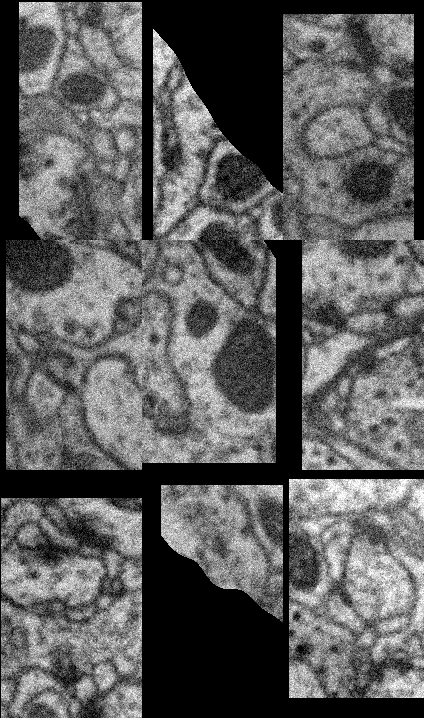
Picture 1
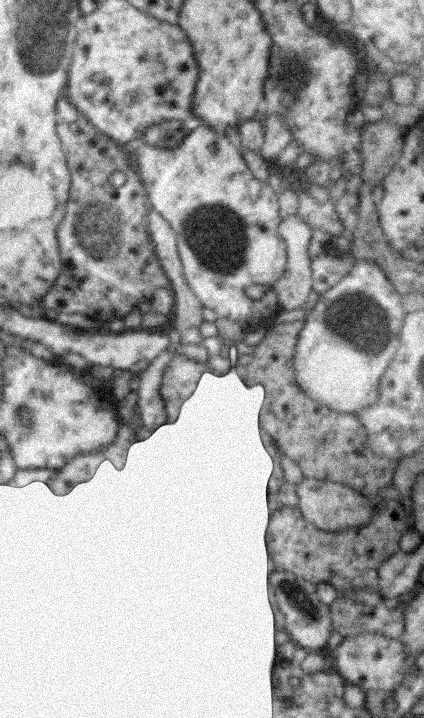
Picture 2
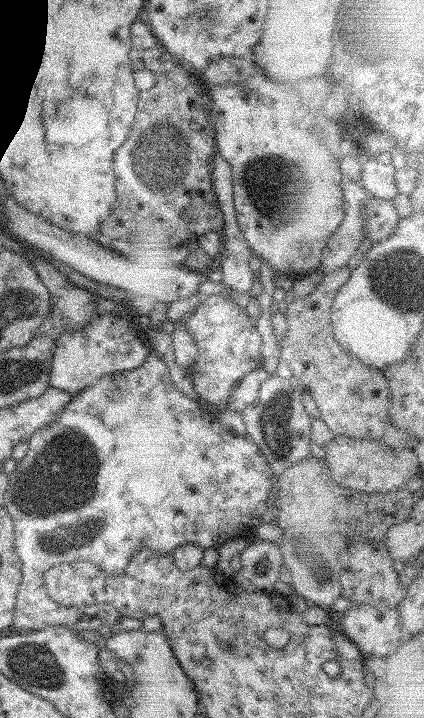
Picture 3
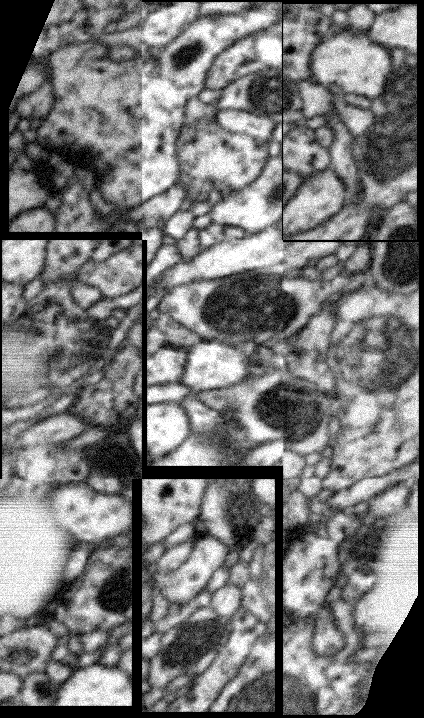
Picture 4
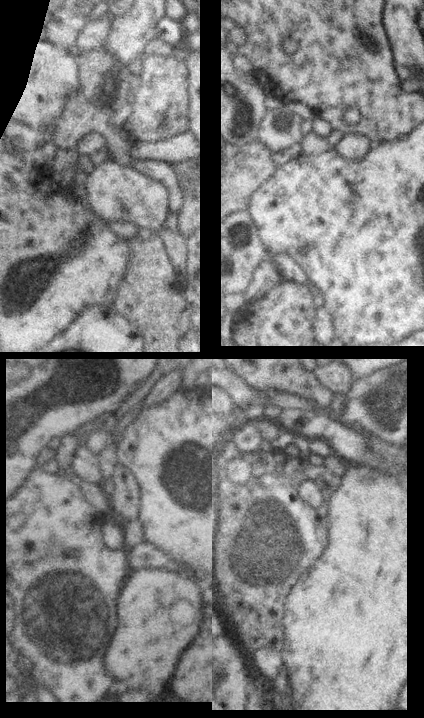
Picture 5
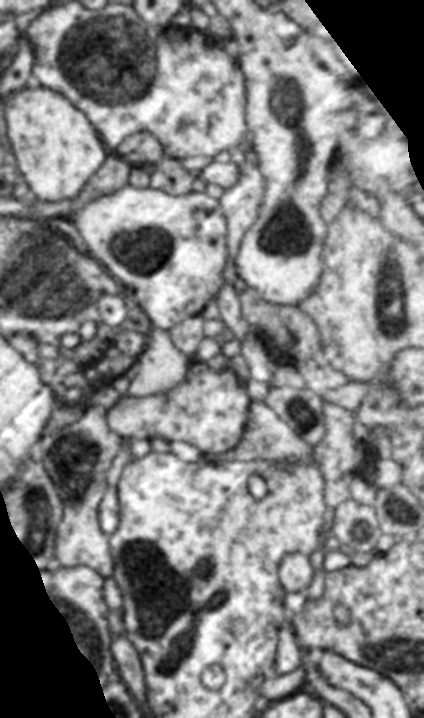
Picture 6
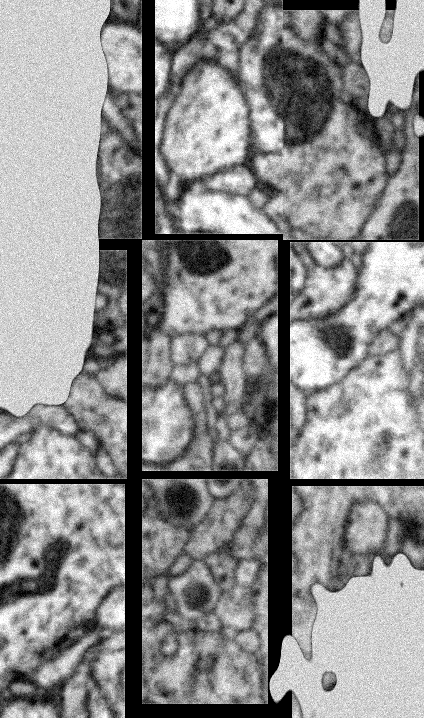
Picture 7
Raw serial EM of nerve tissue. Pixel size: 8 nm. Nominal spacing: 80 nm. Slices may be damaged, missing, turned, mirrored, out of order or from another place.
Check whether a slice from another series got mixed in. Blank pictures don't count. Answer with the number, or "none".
4

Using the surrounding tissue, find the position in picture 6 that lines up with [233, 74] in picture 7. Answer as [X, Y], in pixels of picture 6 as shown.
[46, 99]

